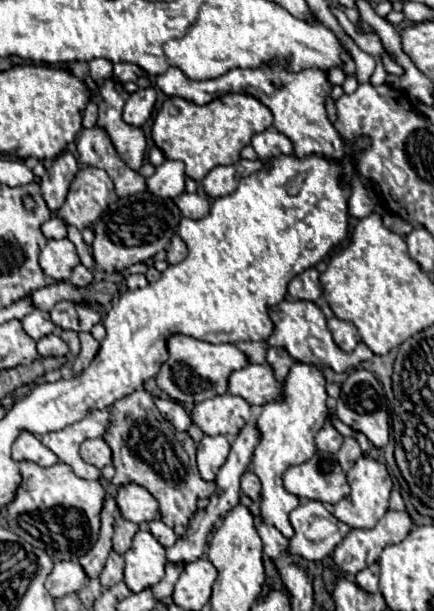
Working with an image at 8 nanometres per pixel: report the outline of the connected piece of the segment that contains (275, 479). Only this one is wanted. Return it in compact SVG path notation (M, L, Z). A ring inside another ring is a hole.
M295 362L285 378L283 396L279 400L267 402L263 406L261 416L257 418L257 428L261 430L261 442L253 454L253 472L261 480L261 504L259 512L267 524L273 524L285 538L293 536L293 528L289 524L289 512L299 506L299 500L283 488L283 472L289 466L303 464L309 460L317 446L313 442L315 434L323 428L327 420L327 392L325 392L325 374L321 368L305 362Z

